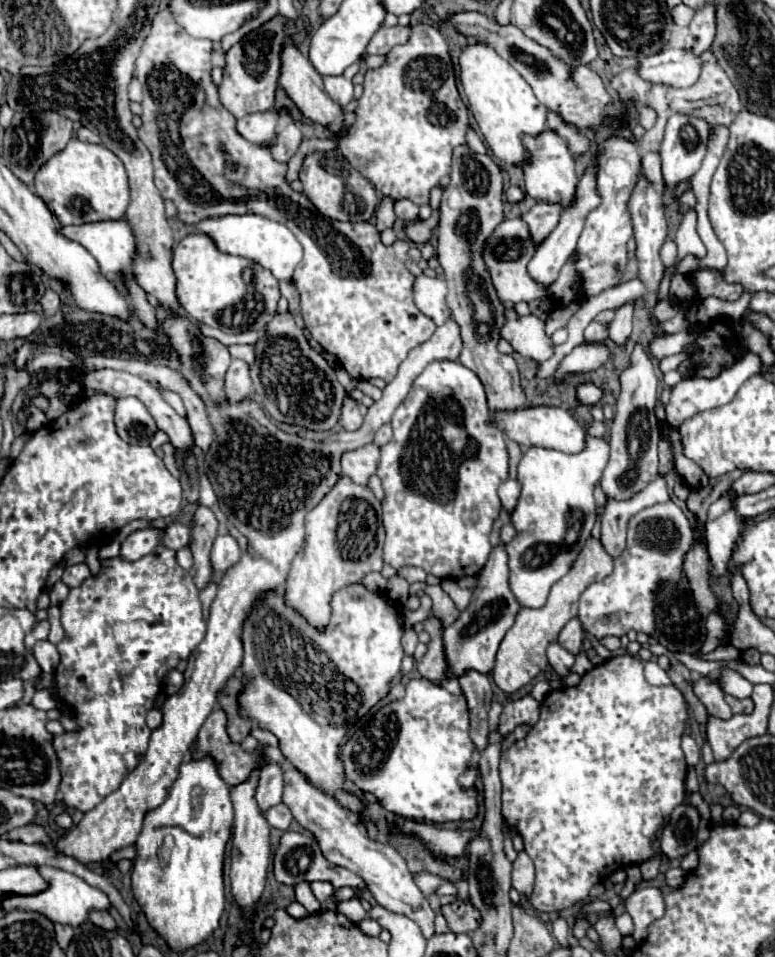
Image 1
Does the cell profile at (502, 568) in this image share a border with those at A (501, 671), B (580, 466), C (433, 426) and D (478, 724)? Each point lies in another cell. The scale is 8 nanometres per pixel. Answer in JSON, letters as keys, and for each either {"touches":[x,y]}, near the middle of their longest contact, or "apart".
{"A":{"touches":[502,639]},"B":{"touches":[508,578]},"C":{"touches":[485,561]},"D":{"touches":[475,671]}}

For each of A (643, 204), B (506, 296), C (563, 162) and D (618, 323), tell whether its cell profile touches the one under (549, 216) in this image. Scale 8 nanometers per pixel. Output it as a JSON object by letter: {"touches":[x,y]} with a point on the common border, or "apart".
{"A":"apart","B":{"touches":[528,231]},"C":{"touches":[551,203]},"D":"apart"}

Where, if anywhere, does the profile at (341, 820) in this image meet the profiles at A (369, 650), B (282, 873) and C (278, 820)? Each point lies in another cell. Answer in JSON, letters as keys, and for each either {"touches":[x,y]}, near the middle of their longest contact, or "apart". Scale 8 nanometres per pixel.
{"A":{"touches":[326,794]},"B":{"touches":[337,864]},"C":{"touches":[288,808]}}

